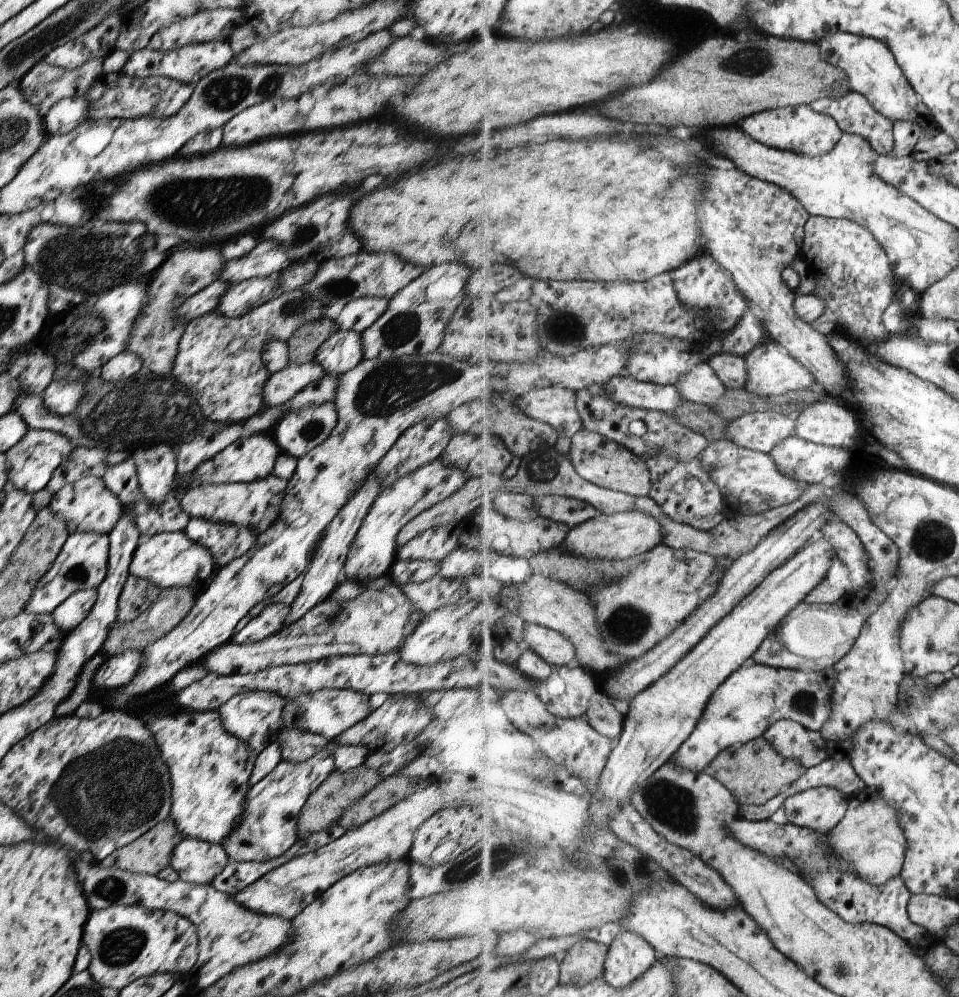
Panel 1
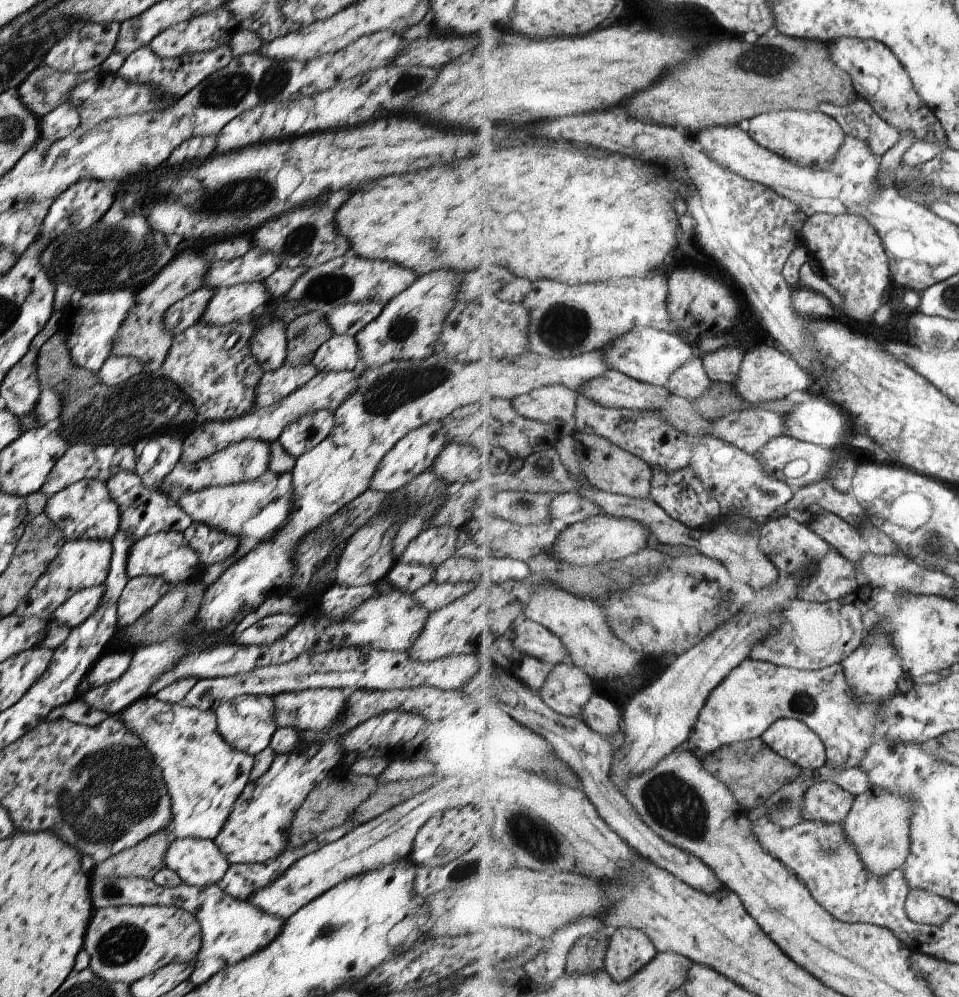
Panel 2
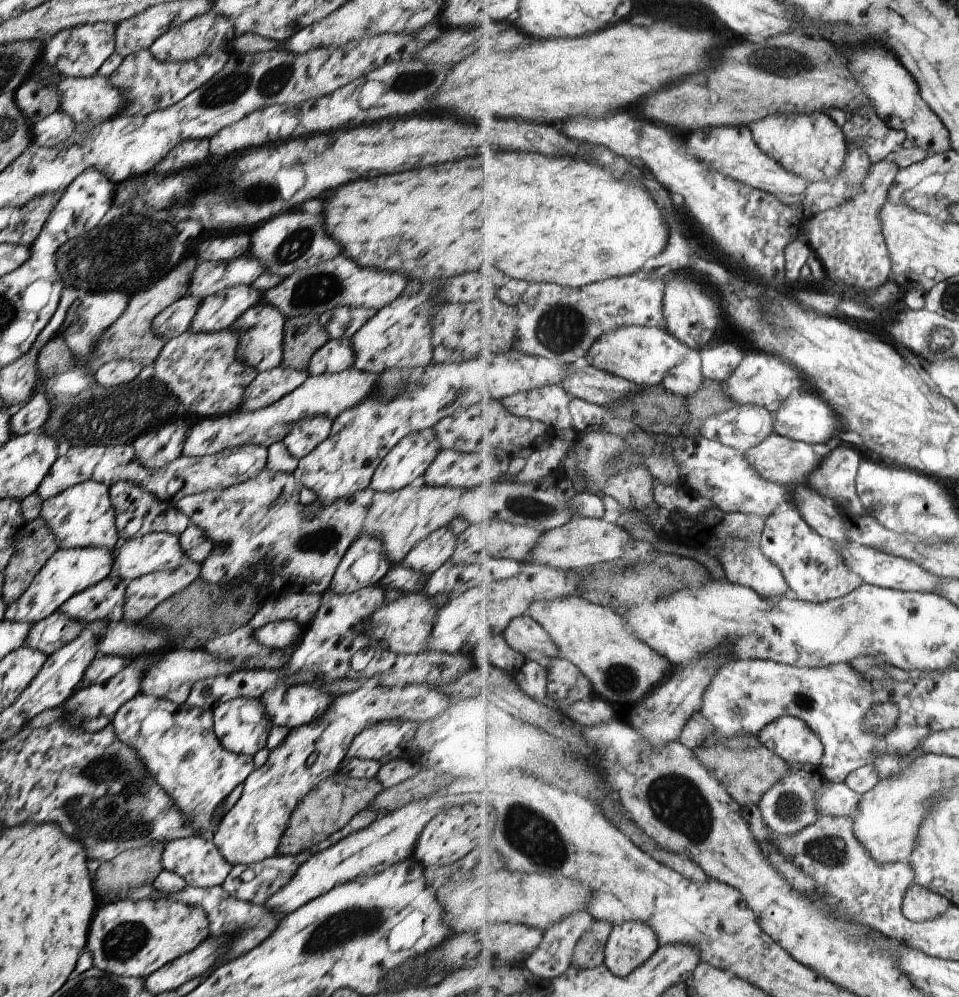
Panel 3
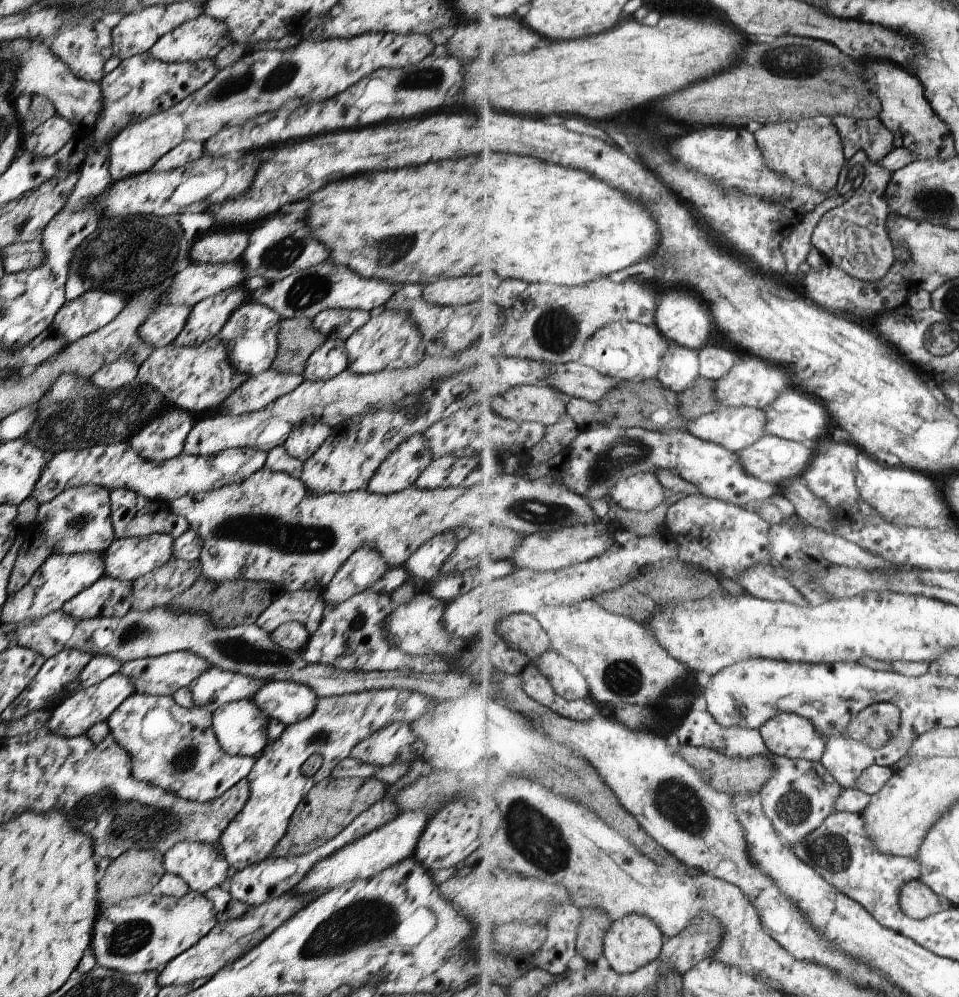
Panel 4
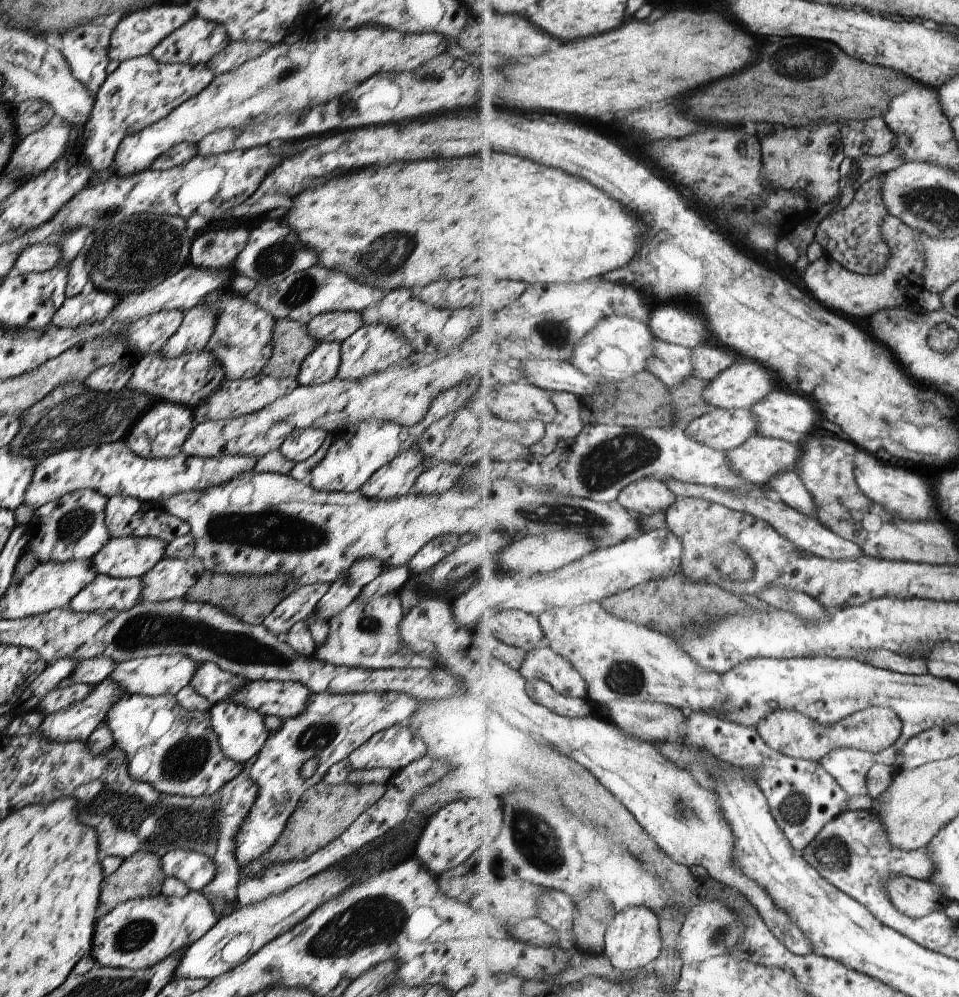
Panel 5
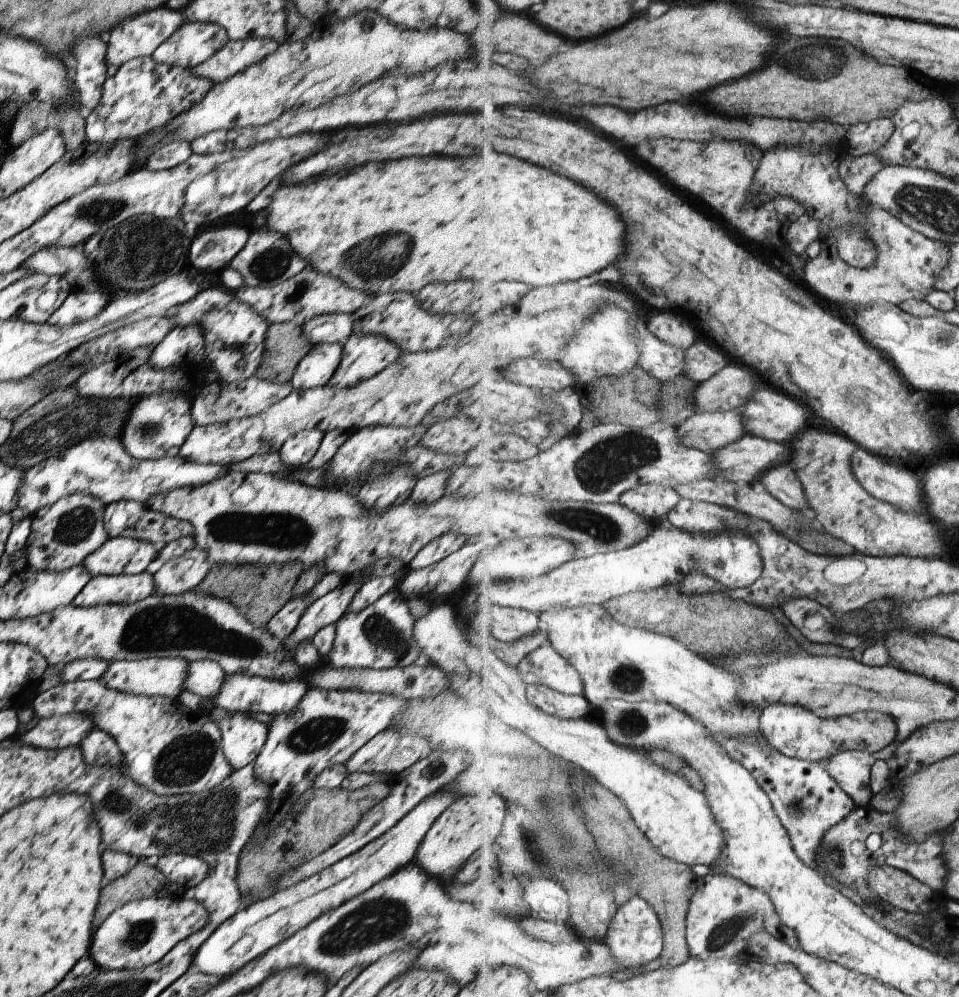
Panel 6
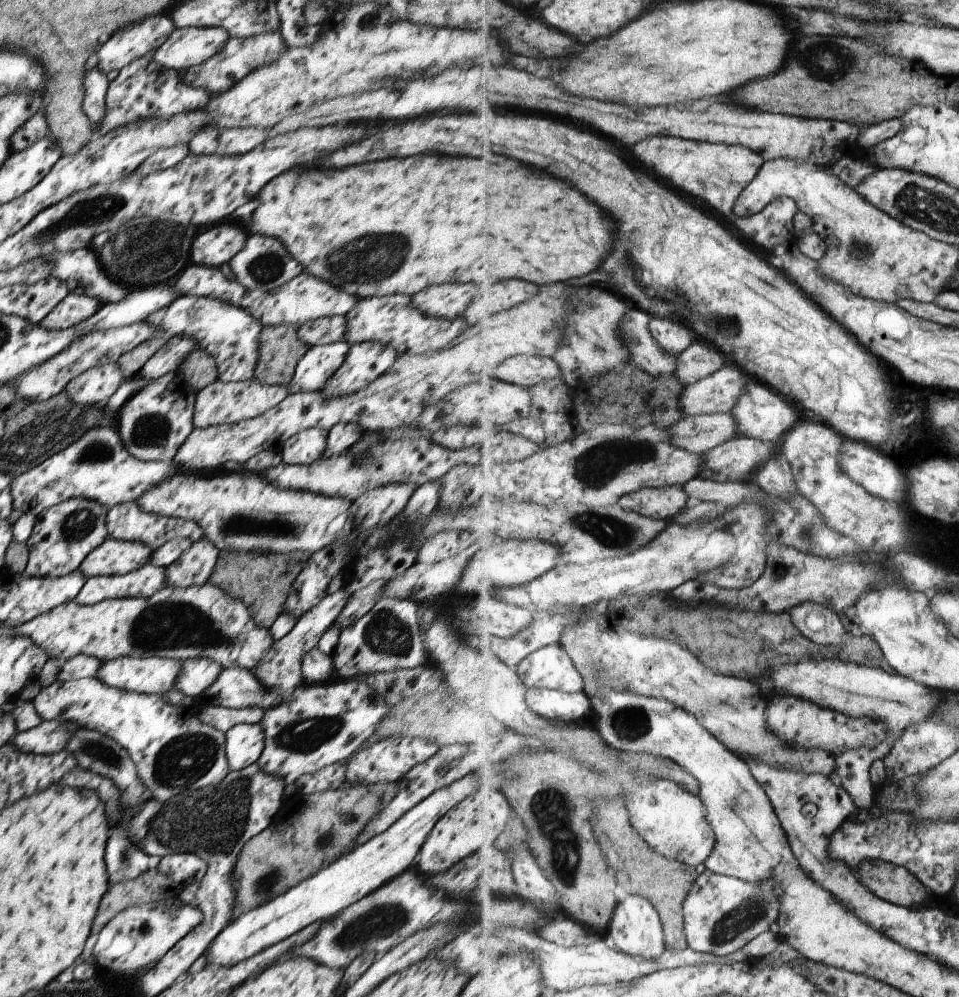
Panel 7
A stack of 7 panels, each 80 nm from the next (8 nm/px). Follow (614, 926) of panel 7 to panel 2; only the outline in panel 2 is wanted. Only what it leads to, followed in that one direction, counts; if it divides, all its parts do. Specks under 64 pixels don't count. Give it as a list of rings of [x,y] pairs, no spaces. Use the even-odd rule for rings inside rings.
[[[615,928],[606,952],[606,971],[617,981],[631,978],[657,956],[656,943],[638,928]]]

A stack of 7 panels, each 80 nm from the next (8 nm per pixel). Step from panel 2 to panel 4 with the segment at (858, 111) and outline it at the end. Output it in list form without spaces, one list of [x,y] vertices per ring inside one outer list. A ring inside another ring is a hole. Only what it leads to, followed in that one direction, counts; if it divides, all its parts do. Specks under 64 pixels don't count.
[[[839,115],[832,117],[844,143],[845,157],[853,162],[859,150],[876,165],[899,145],[899,136],[890,132],[879,117],[853,119]]]

